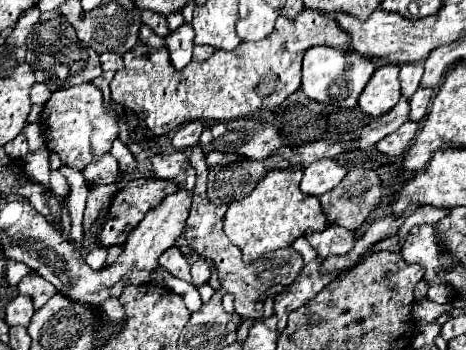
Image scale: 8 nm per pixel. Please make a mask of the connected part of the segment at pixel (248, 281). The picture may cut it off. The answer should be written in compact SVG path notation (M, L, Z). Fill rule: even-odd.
M207 166L195 168L197 172L197 186L195 186L195 196L193 196L193 208L191 208L191 218L185 228L185 238L187 244L201 256L211 258L217 264L219 270L219 282L221 286L235 296L235 312L239 312L243 318L261 318L263 316L263 304L267 298L267 290L275 284L285 284L289 286L297 274L303 268L303 258L297 250L287 248L279 252L271 252L267 256L261 256L259 260L251 264L243 264L241 252L235 244L229 242L229 238L223 232L223 216L227 206L213 206L207 200Z

